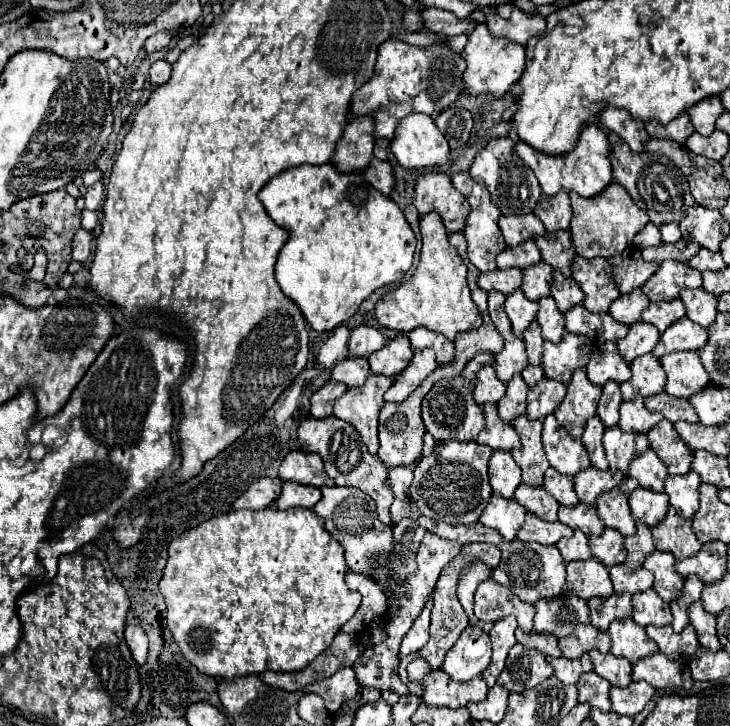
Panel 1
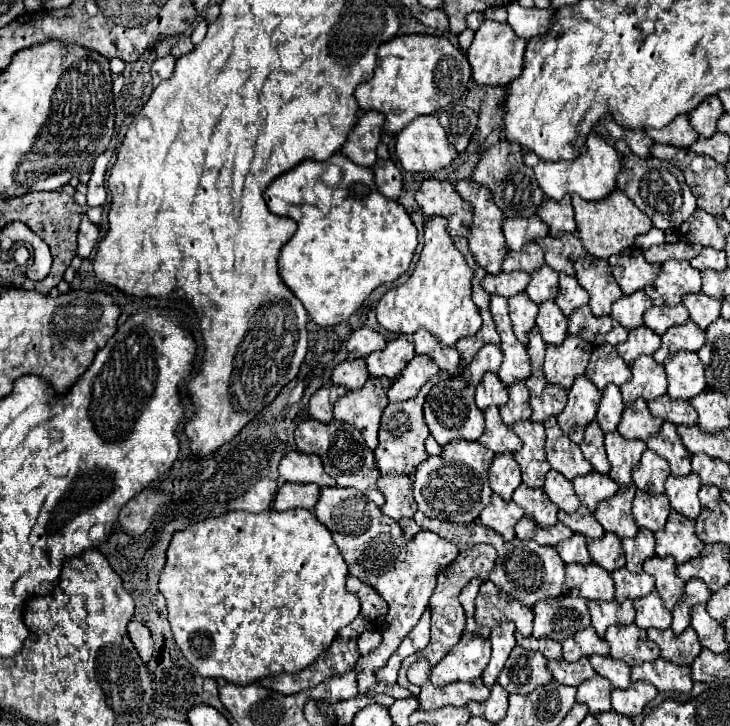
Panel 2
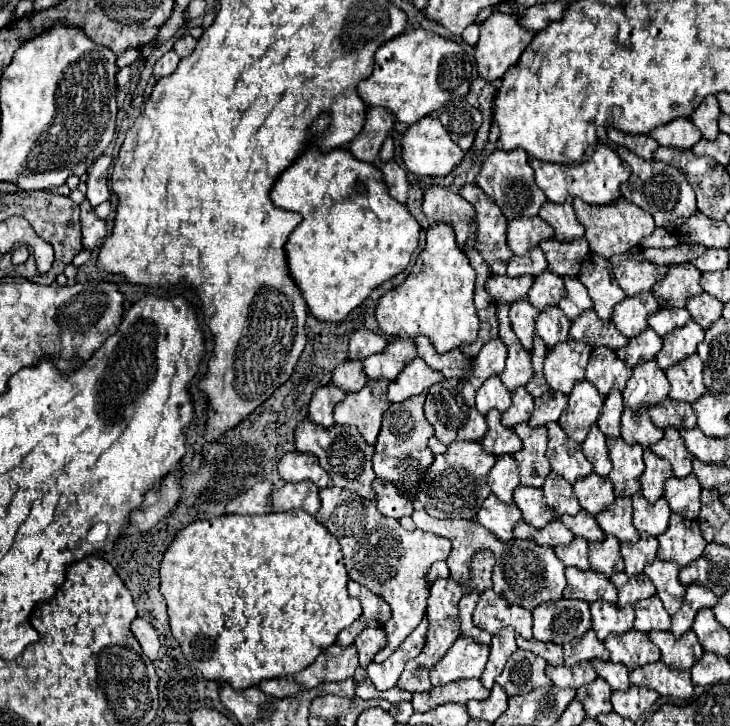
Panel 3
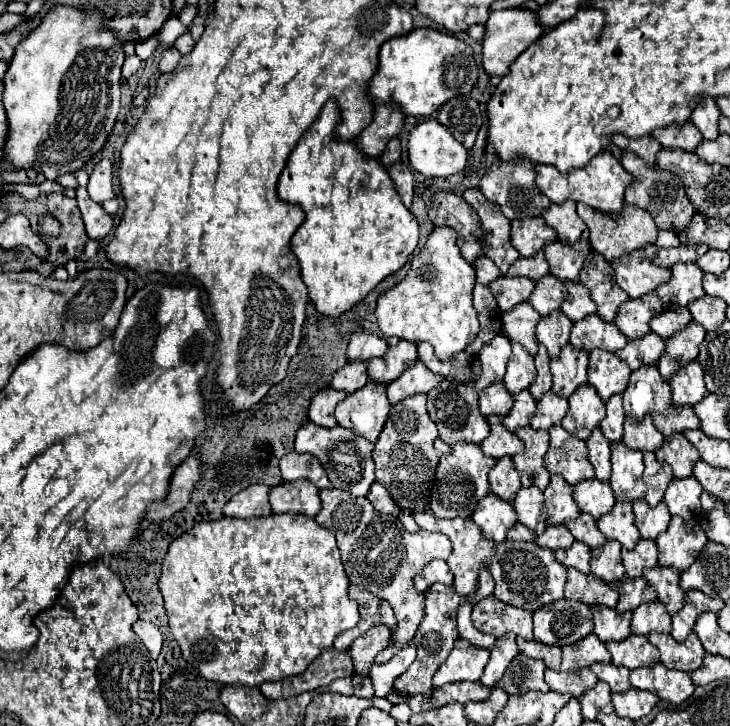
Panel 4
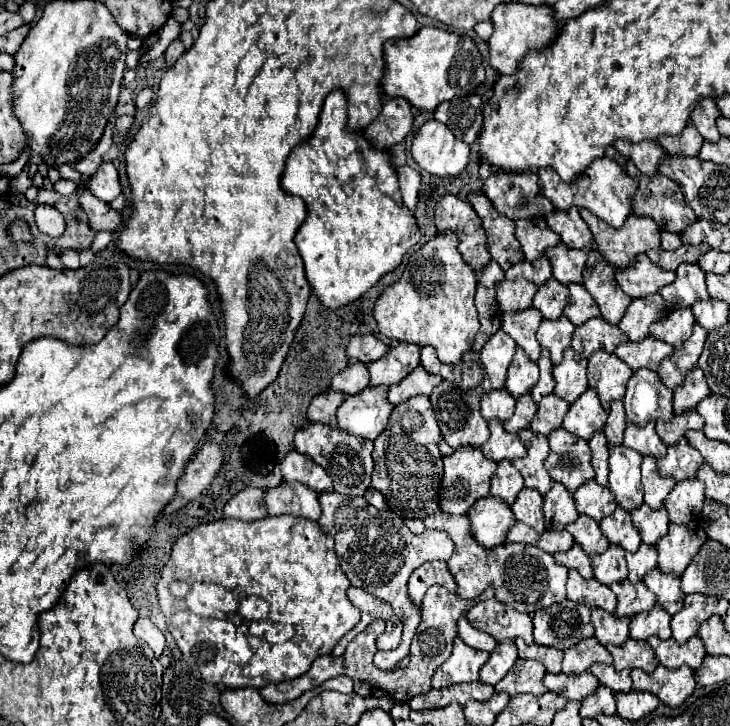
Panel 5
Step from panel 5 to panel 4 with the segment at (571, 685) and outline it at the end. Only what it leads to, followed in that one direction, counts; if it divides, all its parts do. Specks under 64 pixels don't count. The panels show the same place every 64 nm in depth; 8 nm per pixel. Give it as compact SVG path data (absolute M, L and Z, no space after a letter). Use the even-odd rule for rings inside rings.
M548 668L546 682L548 682L550 690L554 690L554 692L562 692L562 694L568 692L572 696L580 696L588 688L594 688L598 678L590 668L582 668L582 670L574 670L574 672L560 672L560 670Z

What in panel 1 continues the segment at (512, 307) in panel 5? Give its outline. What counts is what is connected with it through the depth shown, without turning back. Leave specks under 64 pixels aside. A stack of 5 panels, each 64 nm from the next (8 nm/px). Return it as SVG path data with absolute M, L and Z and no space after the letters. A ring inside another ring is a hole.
M496 268L492 272L482 272L478 276L478 286L486 292L498 290L502 294L512 294L522 284L522 270L520 268Z

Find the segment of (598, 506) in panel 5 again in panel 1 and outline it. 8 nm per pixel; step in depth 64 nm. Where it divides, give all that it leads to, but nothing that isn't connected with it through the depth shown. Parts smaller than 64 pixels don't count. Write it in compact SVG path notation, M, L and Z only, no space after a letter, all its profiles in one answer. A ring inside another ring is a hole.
M588 466L584 472L578 472L574 476L574 490L580 502L594 504L596 496L612 490L620 480L622 480L622 472L610 472L610 470L602 472L594 466Z

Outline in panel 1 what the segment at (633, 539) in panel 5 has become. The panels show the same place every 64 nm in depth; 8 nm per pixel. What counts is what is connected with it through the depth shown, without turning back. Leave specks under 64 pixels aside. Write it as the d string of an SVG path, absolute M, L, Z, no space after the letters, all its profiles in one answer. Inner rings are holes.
M630 476L622 478L616 488L600 494L596 500L598 516L604 520L604 526L616 528L622 536L636 534L636 522L628 506L628 496L636 486L636 480L632 480Z

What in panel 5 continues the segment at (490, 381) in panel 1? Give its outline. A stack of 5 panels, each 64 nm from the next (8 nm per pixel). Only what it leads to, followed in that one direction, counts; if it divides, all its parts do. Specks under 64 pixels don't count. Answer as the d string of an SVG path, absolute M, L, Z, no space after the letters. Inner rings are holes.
M490 390L482 396L480 400L480 412L486 420L492 420L492 418L500 418L500 420L508 420L508 416L512 416L514 412L514 406L516 406L516 400L504 390Z

